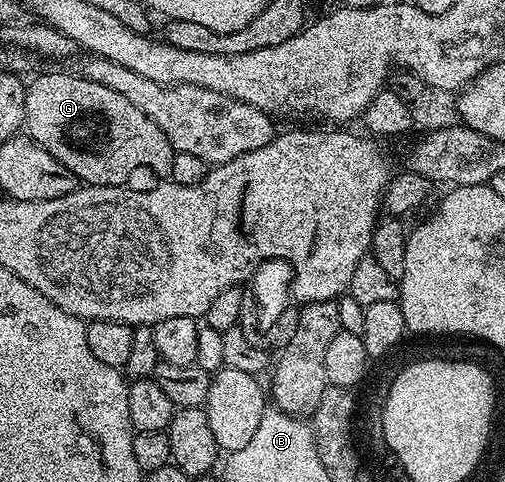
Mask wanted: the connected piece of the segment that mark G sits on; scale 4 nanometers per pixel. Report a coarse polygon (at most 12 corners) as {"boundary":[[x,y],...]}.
{"boundary":[[50,71],[25,134],[91,187],[176,152],[128,97]]}

